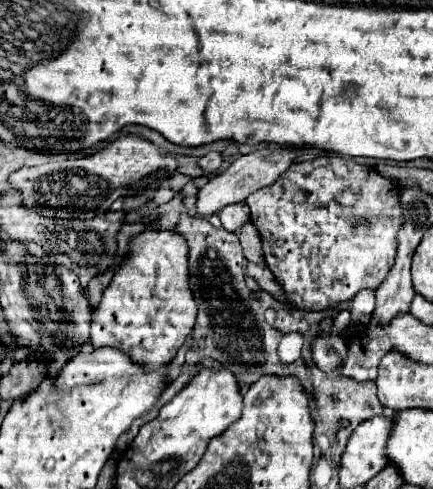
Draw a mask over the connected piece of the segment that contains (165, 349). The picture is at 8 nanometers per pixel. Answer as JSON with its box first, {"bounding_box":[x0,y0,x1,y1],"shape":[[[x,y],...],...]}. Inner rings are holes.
{"bounding_box":[90,230,196,368],"shape":[[[144,230],[130,238],[128,254],[122,266],[114,272],[112,282],[104,288],[98,308],[92,310],[90,340],[94,348],[114,346],[124,350],[132,360],[158,368],[172,362],[178,348],[184,344],[186,336],[192,334],[196,322],[196,302],[190,288],[190,270],[188,270],[188,242],[176,230]]]}

